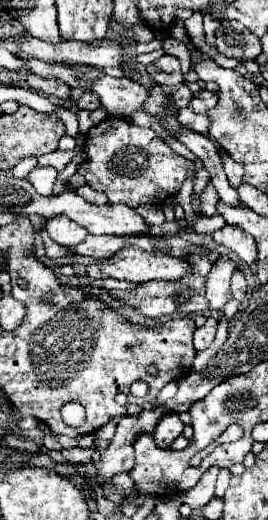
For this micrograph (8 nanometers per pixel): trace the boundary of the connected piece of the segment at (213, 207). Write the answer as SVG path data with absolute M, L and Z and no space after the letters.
M209 184L205 188L205 192L201 194L201 210L203 210L203 216L215 216L217 214L217 190Z

